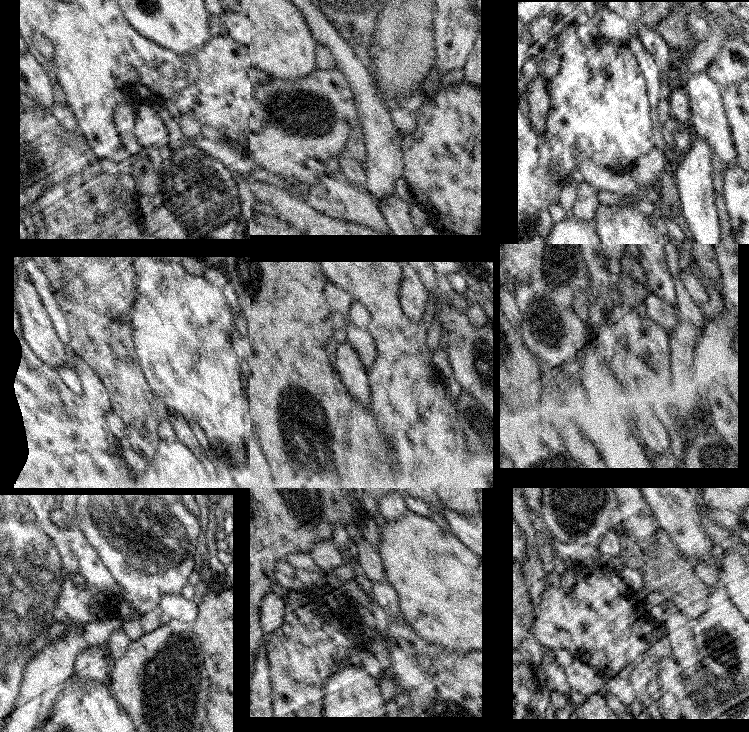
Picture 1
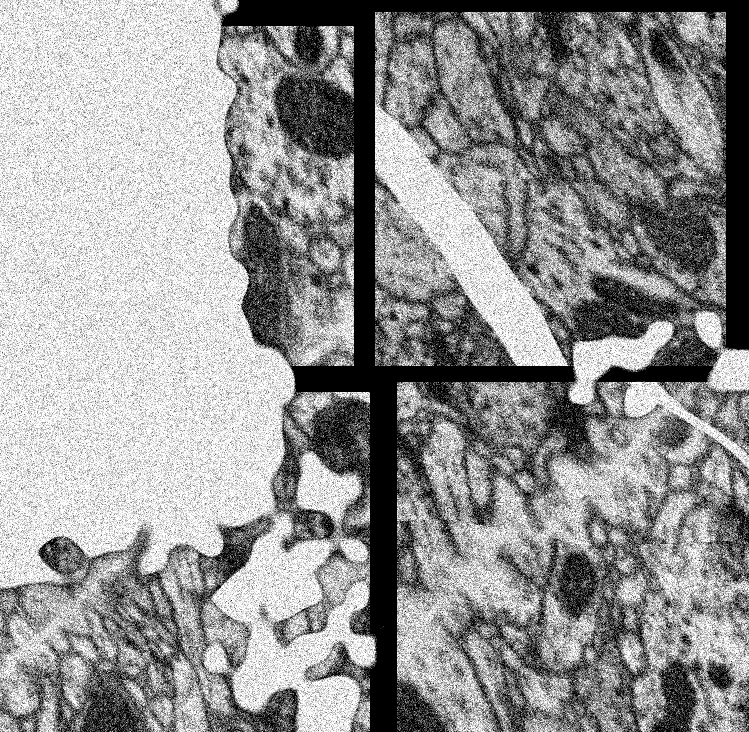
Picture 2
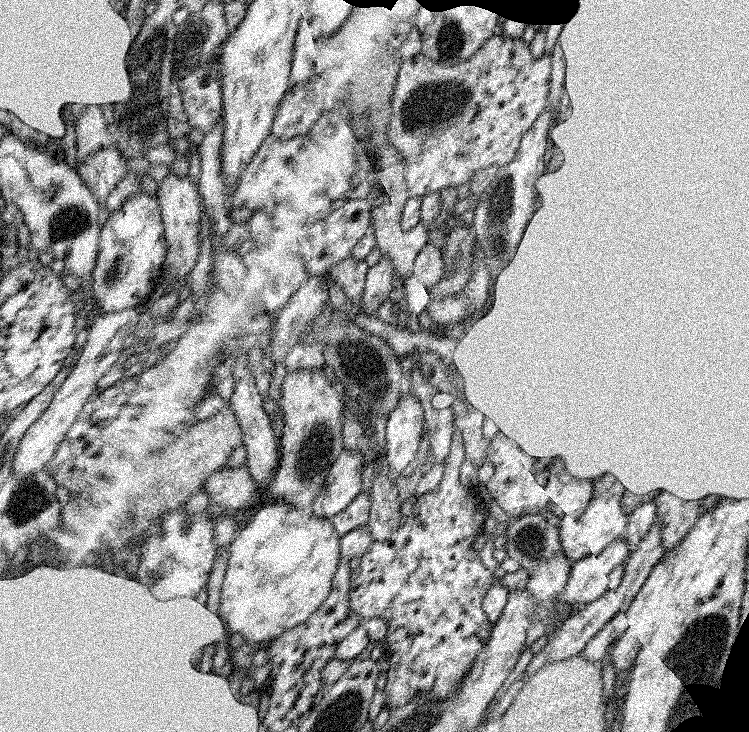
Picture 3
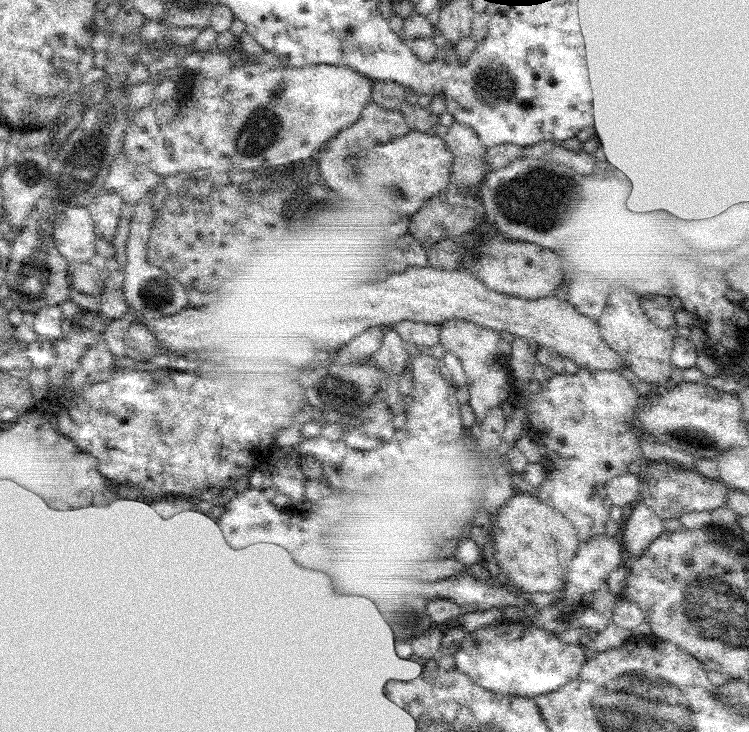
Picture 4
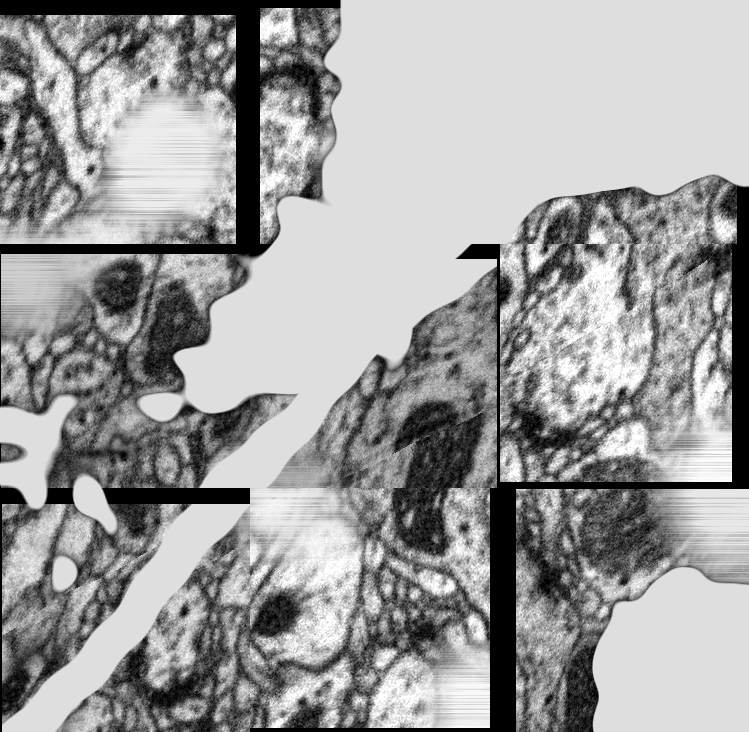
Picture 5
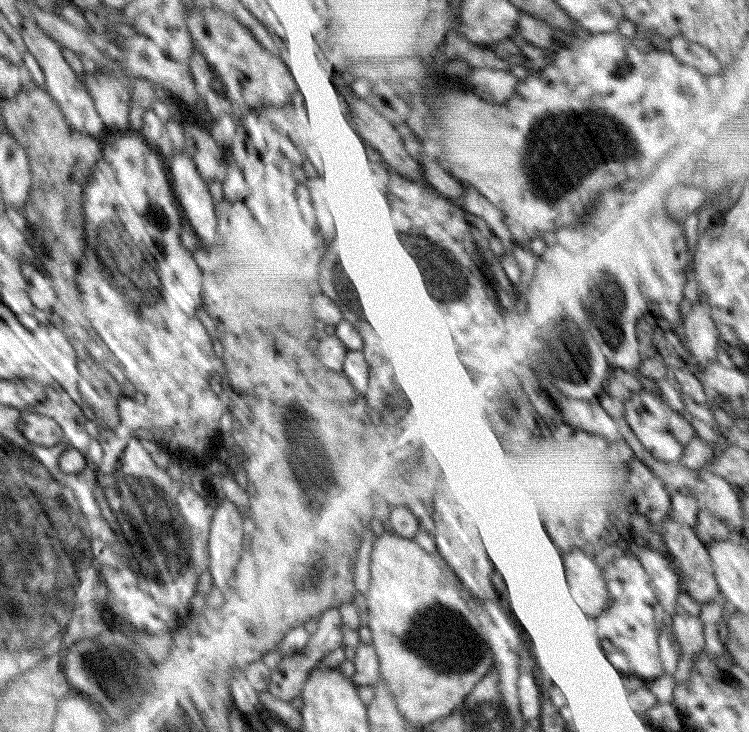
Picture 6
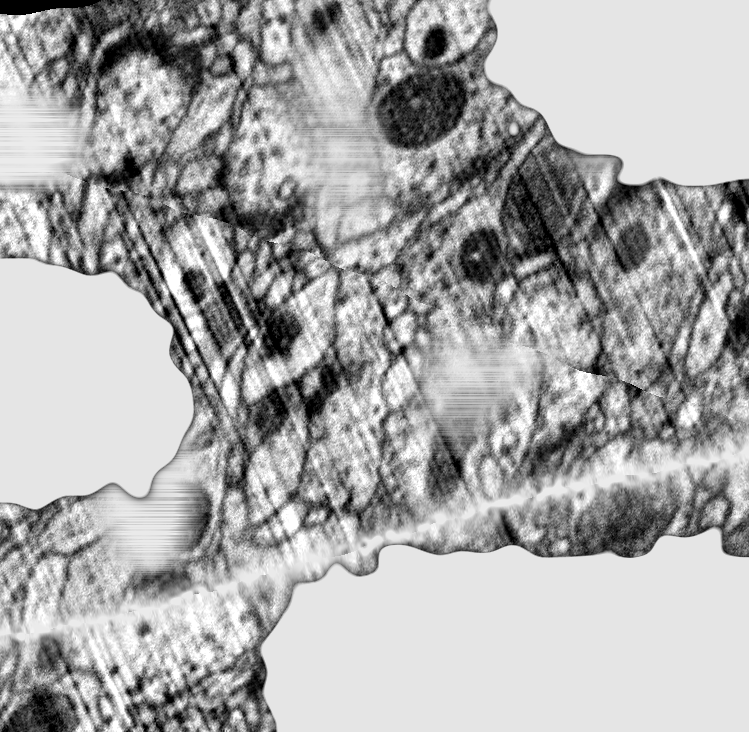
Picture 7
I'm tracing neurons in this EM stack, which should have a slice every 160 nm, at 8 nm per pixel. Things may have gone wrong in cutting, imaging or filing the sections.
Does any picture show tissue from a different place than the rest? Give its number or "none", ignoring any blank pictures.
4

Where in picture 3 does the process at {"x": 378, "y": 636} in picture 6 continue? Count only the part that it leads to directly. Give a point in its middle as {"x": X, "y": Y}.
{"x": 283, "y": 569}

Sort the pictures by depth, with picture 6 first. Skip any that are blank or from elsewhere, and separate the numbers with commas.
6, 5, 1, 7, 2, 3

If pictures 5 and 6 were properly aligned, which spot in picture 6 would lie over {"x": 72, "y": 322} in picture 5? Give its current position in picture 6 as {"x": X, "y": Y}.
{"x": 655, "y": 343}

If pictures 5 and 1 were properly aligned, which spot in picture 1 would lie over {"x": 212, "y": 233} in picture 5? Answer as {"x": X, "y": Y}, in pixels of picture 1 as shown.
{"x": 528, "y": 227}

